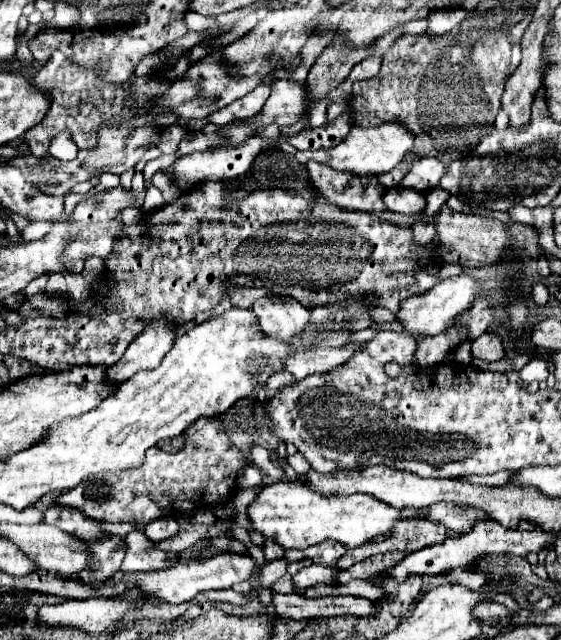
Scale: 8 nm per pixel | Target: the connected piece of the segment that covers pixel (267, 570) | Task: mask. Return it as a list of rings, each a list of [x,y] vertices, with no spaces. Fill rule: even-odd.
[[[276,558],[276,560],[268,560],[264,566],[260,566],[260,588],[272,588],[276,584],[278,578],[282,578],[286,574],[288,568],[288,560]]]

